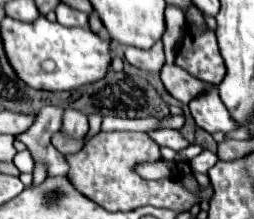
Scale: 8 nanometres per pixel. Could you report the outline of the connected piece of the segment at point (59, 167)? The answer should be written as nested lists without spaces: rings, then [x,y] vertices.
[[[44,106],[36,116],[34,124],[26,132],[16,136],[16,140],[26,144],[34,160],[40,160],[48,166],[48,176],[68,174],[70,168],[66,158],[50,144],[50,138],[54,132],[60,130],[60,124],[62,124],[62,108]]]

